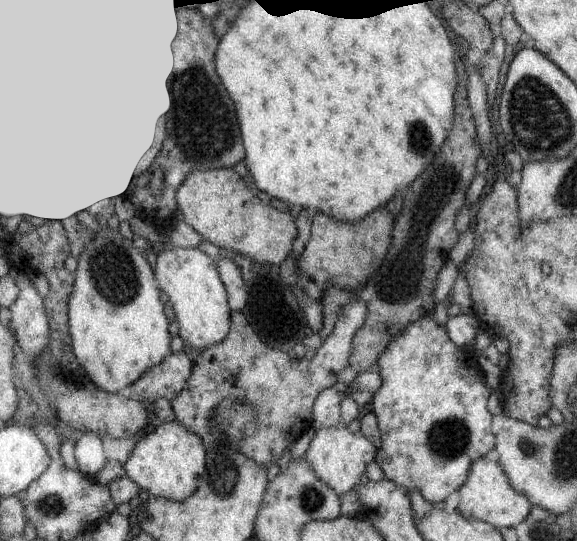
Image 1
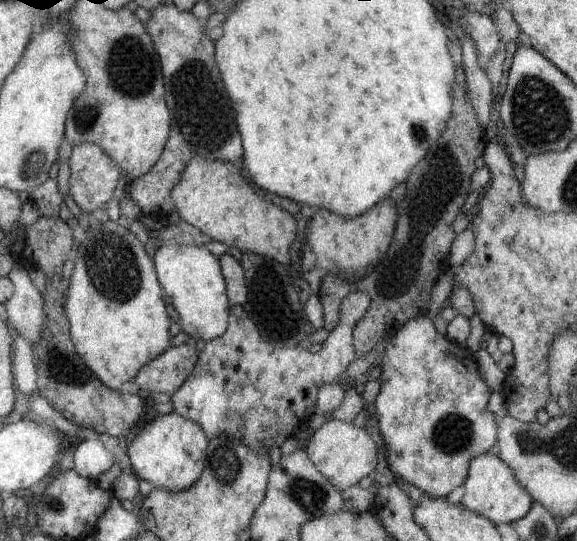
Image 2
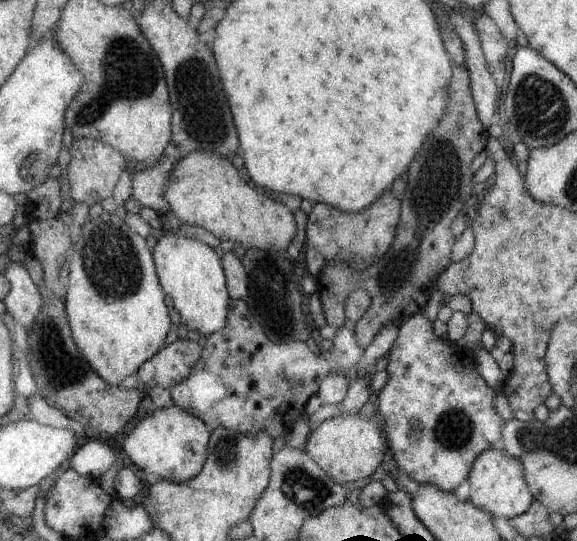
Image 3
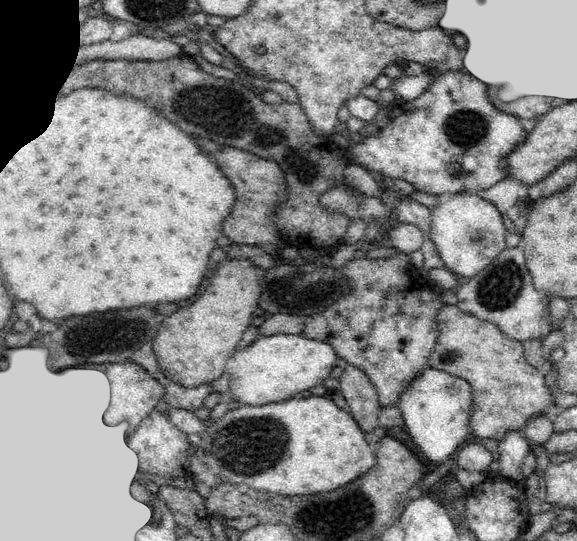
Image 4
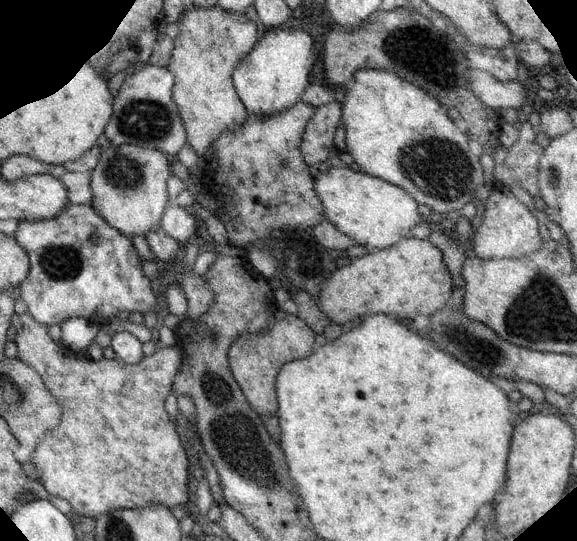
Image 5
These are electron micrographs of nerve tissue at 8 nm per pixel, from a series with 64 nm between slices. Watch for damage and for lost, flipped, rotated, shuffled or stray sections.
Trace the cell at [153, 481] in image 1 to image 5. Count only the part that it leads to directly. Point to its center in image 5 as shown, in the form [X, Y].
[268, 80]

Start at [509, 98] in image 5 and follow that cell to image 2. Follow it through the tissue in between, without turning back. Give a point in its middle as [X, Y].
[24, 310]

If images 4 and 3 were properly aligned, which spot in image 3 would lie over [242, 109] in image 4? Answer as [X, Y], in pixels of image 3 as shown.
[442, 202]

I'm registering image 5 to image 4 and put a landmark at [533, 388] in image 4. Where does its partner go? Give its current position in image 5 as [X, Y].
[183, 21]

